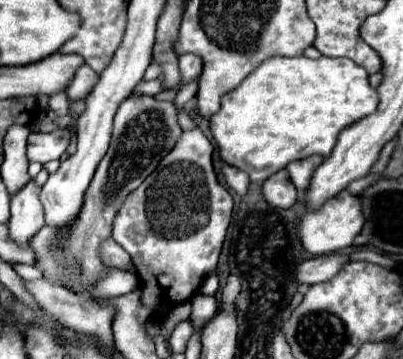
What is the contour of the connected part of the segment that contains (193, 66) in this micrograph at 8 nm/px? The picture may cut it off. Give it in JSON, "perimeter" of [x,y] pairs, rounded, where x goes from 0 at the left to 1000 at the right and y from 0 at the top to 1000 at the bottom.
{"perimeter":[[[452,150],[447,156],[447,201],[457,212],[457,228],[496,212],[501,201],[501,167],[491,150]]]}

